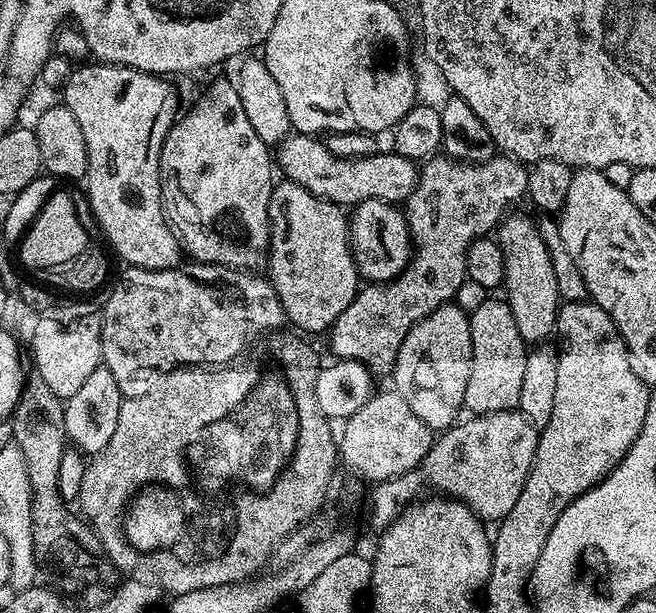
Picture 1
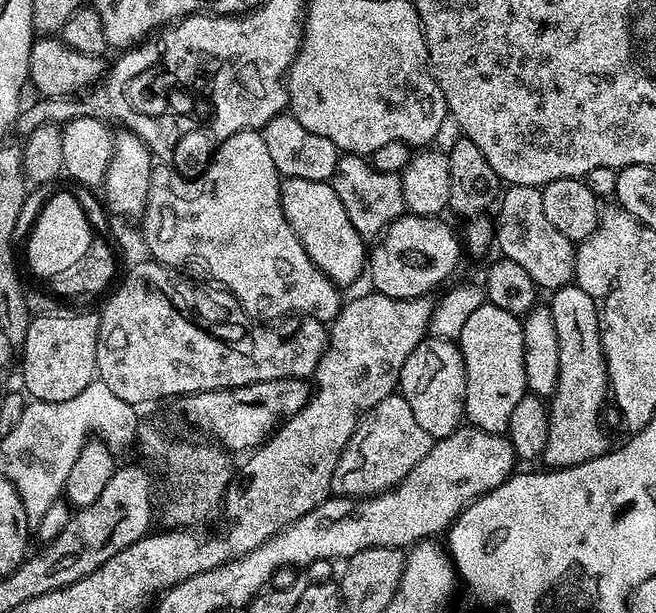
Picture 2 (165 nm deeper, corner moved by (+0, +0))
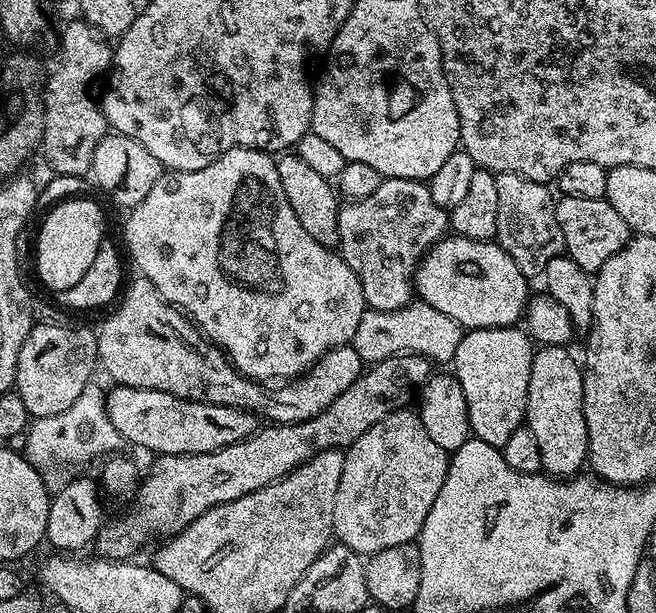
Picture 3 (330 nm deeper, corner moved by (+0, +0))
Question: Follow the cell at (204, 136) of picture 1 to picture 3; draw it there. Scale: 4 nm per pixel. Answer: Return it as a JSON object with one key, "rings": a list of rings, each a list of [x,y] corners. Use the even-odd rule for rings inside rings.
{"rings":[[[231,148],[202,170],[165,171],[158,178],[158,182],[154,182],[150,194],[146,194],[146,198],[142,198],[142,202],[138,202],[138,206],[131,208],[125,216],[128,217],[124,220],[125,245],[123,244],[123,247],[126,252],[128,247],[128,252],[136,263],[135,271],[145,276],[154,285],[167,304],[175,304],[177,308],[183,310],[188,319],[223,351],[224,355],[231,360],[233,368],[237,368],[243,376],[261,382],[272,382],[275,376],[280,382],[291,381],[293,378],[305,375],[308,369],[317,364],[331,348],[345,347],[354,338],[366,309],[362,282],[356,277],[354,270],[346,266],[339,251],[333,250],[329,245],[314,242],[314,238],[306,234],[290,202],[286,202],[286,194],[282,191],[282,182],[278,178],[276,160],[267,151],[258,148]]]}

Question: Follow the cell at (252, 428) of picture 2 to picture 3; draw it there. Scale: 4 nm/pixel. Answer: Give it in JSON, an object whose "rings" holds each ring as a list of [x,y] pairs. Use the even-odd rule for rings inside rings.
{"rings":[[[116,386],[104,397],[110,422],[118,430],[121,441],[137,444],[151,454],[181,456],[222,450],[234,442],[242,442],[258,427],[254,412],[234,406],[214,406],[166,394],[162,390],[142,390],[130,386]]]}

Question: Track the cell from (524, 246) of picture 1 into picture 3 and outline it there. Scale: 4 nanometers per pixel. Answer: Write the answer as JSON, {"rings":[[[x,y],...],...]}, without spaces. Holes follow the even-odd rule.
{"rings":[[[545,344],[532,353],[530,366],[530,390],[526,394],[524,418],[530,434],[538,441],[538,451],[542,453],[542,469],[553,478],[571,478],[585,467],[588,459],[588,431],[584,413],[584,369],[581,361],[568,353],[563,344]]]}

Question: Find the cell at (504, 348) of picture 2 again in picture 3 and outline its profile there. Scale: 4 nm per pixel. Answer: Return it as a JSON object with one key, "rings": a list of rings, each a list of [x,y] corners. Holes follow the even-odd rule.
{"rings":[[[523,327],[473,328],[465,331],[454,359],[454,375],[466,394],[468,426],[475,439],[503,449],[504,443],[525,423],[526,394],[530,390],[530,366],[532,365],[533,341]]]}

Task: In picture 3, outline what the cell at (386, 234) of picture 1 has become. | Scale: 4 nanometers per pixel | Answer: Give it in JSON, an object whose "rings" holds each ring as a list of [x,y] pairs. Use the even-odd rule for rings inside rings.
{"rings":[[[455,234],[445,235],[429,248],[428,253],[420,260],[414,273],[414,292],[423,303],[434,307],[452,318],[464,330],[473,328],[510,328],[521,323],[525,310],[528,309],[530,291],[529,277],[518,270],[514,258],[506,254],[500,245],[487,240],[471,240]]]}

